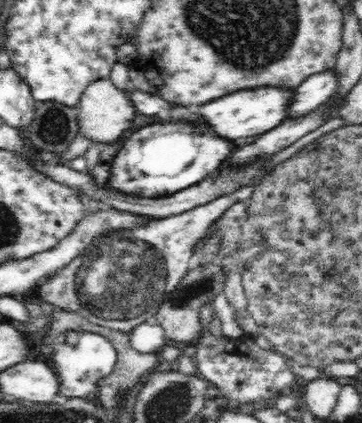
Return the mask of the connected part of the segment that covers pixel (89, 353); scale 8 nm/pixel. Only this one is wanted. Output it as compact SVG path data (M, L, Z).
M69 330L55 338L52 355L42 359L53 362L56 367L58 378L60 378L59 400L80 397L90 401L94 399L94 402L99 404L97 400L99 380L112 372L117 358L117 350L105 336L93 332Z

